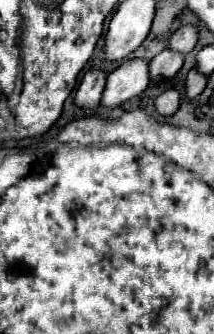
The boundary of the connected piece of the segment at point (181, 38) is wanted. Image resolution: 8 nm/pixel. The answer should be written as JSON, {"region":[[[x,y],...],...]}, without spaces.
{"region":[[[182,25],[170,39],[168,39],[168,49],[176,51],[176,53],[182,53],[182,55],[188,55],[194,45],[198,41],[198,29],[192,27],[192,25]]]}

